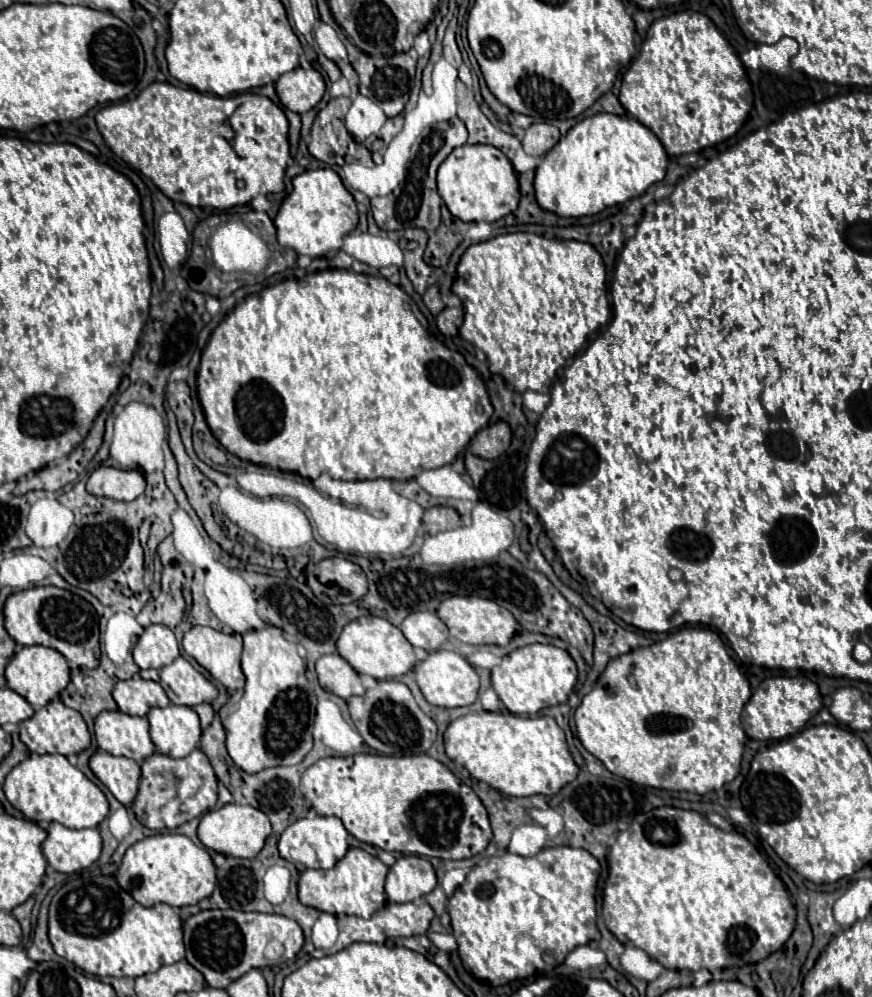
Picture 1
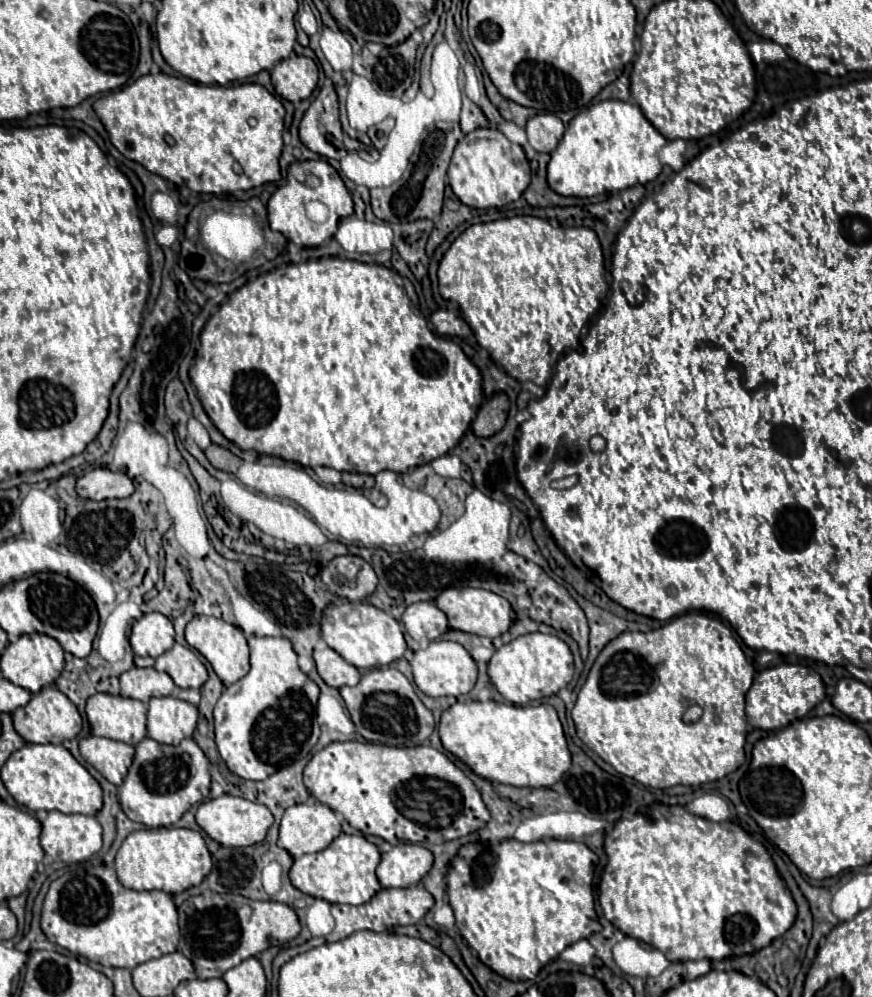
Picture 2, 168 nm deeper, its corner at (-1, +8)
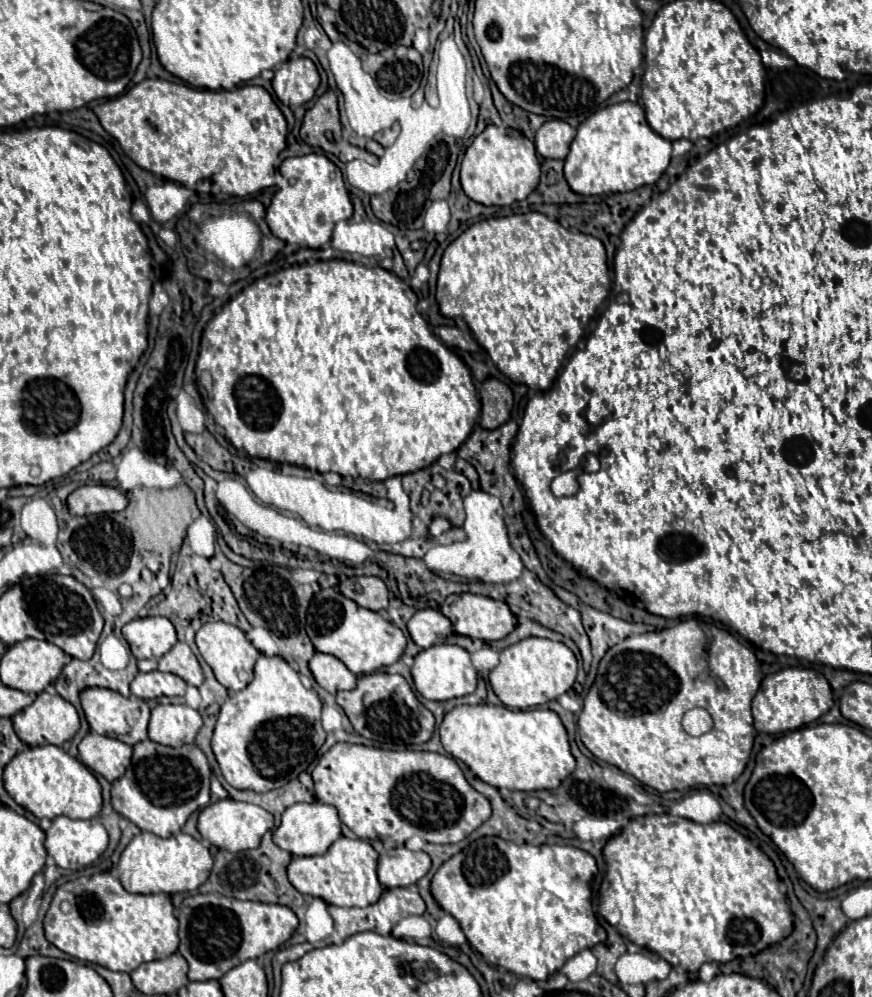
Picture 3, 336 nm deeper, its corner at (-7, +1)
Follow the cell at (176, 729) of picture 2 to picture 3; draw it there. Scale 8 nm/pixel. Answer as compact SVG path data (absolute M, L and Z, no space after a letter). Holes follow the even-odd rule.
M158 704L152 708L148 738L164 746L182 746L192 744L196 732L202 726L202 716L198 710L186 704Z

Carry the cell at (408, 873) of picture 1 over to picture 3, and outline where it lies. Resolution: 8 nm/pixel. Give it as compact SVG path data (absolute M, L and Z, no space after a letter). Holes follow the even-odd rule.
M392 848L380 854L378 874L384 888L416 884L430 870L430 856L426 852L412 852L408 848Z

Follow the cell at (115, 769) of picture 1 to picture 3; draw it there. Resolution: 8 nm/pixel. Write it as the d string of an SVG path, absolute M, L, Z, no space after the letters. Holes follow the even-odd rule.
M88 732L78 744L78 754L80 754L80 760L92 772L98 772L108 782L114 782L126 772L132 758L132 746L116 738Z

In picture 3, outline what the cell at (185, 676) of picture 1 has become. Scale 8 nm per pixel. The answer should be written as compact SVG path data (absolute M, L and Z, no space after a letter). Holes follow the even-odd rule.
M176 642L174 648L158 660L158 670L176 674L192 686L200 686L204 680L204 674L202 674L202 668L200 668L196 656L192 654L190 646L184 642Z

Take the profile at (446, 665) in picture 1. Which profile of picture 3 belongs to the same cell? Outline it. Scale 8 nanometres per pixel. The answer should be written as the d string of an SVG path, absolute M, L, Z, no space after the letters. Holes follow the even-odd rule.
M438 644L428 650L422 650L414 658L414 664L410 670L412 670L412 680L414 680L418 694L424 696L426 700L444 702L450 698L472 694L478 682L478 672L470 660L470 654L464 648L452 646L452 644Z

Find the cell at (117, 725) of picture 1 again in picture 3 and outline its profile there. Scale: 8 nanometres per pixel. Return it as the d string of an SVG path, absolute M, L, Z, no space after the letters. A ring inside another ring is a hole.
M86 688L80 692L80 702L84 716L94 732L114 736L130 746L148 738L146 730L150 720L150 708L142 698L124 698L120 692L114 692L110 688Z

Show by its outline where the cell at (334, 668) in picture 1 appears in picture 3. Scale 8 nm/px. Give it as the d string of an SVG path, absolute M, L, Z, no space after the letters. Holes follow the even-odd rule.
M316 652L310 658L308 668L310 668L314 680L324 690L328 690L330 694L336 694L340 690L352 690L352 688L356 688L356 680L358 678L336 656Z

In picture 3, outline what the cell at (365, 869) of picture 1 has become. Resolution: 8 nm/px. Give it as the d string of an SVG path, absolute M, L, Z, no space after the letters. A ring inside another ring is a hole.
M340 836L326 850L326 854L292 858L292 862L288 864L288 880L298 892L322 898L328 904L364 908L368 904L374 904L382 894L382 886L376 876L376 864L378 864L378 852L370 846L370 842Z

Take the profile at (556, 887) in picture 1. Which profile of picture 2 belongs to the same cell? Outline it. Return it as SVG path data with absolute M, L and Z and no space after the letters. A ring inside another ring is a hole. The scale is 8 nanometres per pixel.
M506 839L488 847L464 845L452 861L446 877L448 903L454 909L456 927L468 945L478 953L480 961L494 973L510 981L536 979L540 969L558 957L568 945L602 929L594 911L592 895L596 863L598 857L594 851L590 851L584 843L570 839L544 839L536 843Z

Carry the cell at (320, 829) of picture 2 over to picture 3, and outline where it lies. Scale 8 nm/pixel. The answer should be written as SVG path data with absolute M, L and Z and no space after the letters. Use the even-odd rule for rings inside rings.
M312 802L312 804L292 804L284 810L280 826L274 830L272 840L282 850L290 852L292 856L316 856L320 852L326 852L332 842L336 842L342 832L342 822L338 818L338 812L334 806Z

